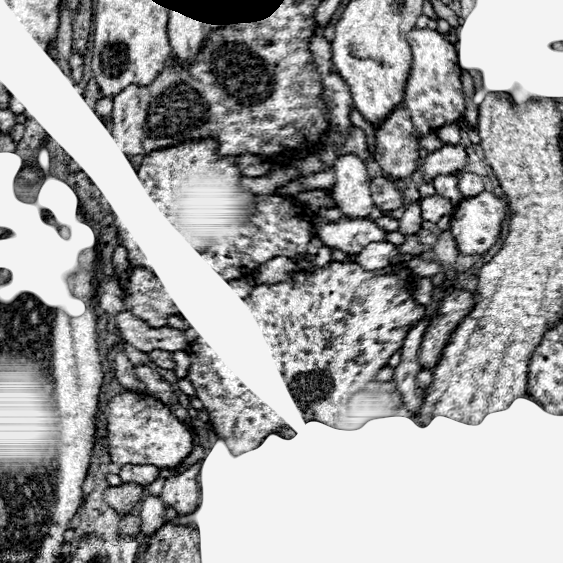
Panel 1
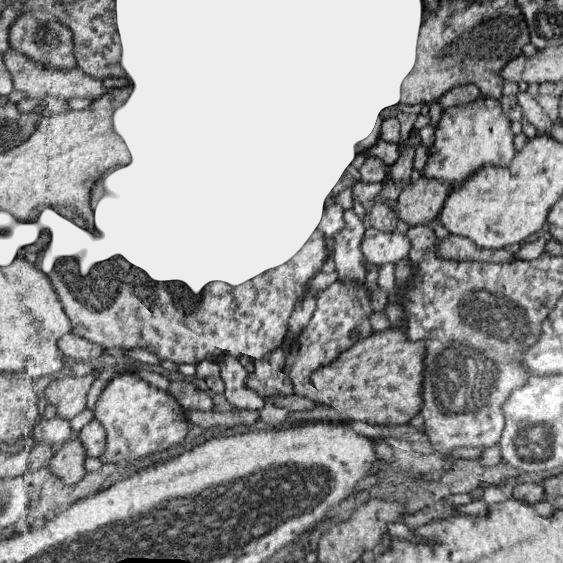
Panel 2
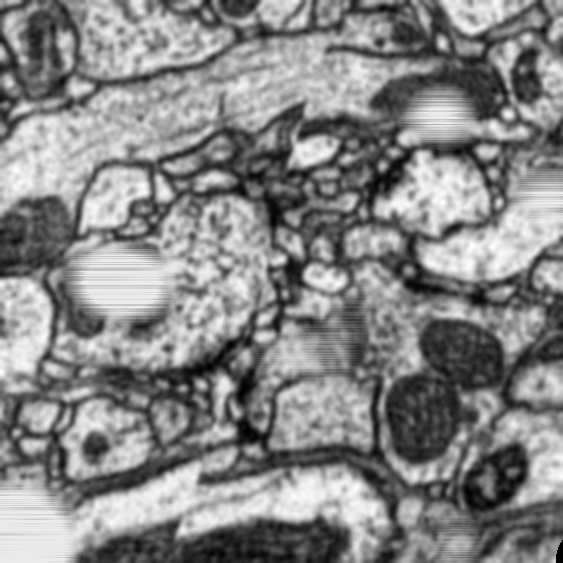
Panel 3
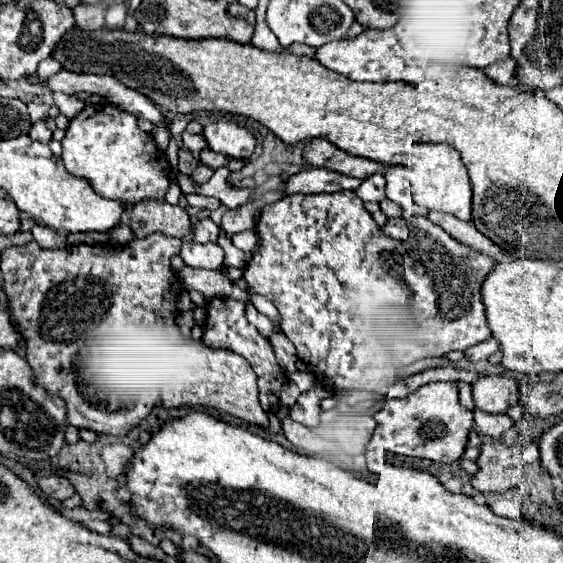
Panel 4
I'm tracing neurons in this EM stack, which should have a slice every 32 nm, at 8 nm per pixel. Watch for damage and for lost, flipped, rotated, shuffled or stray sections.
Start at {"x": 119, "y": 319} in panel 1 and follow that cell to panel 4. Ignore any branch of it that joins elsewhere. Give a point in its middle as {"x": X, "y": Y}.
{"x": 307, "y": 412}

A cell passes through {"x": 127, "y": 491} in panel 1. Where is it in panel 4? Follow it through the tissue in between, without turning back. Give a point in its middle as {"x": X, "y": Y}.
{"x": 500, "y": 468}

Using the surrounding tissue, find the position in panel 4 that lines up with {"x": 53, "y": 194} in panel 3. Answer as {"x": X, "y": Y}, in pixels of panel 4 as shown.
{"x": 504, "y": 182}

